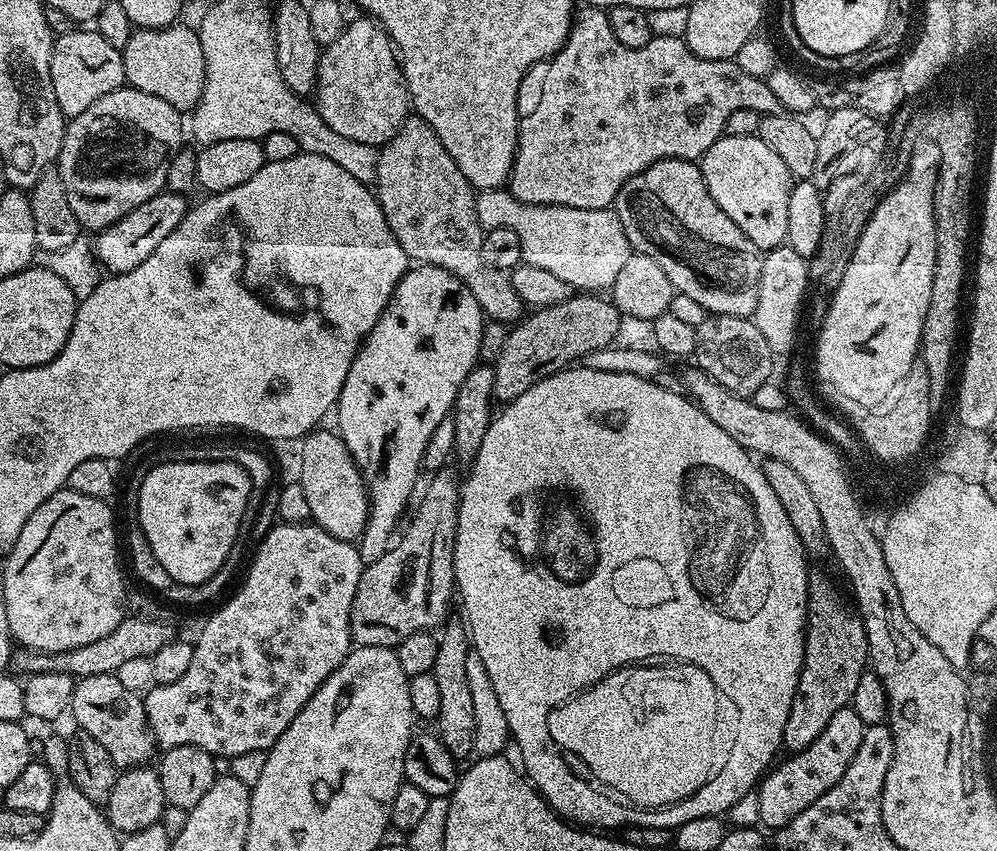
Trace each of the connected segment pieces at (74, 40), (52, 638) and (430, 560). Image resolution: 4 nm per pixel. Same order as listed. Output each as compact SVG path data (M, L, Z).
M95 30L59 33L52 41L50 82L64 117L82 114L82 110L90 110L98 98L125 87L123 51L110 46L110 42L106 42L106 38L102 38L102 34Z
M61 490L50 498L46 498L46 502L42 502L42 506L38 506L38 510L34 510L34 514L26 518L26 526L22 526L22 534L18 534L18 542L14 542L12 549L6 553L5 560L8 561L4 564L4 592L2 592L2 598L6 602L6 622L12 631L12 639L17 645L41 653L74 650L75 647L89 645L90 642L96 642L98 638L105 637L124 620L126 617L124 599L127 598L128 592L124 589L124 572L120 569L122 552L121 549L120 552L116 549L116 520L112 517L112 506L106 500L86 498L86 494Z
M452 466L439 468L424 493L423 488L419 493L412 521L403 525L398 539L378 562L364 566L358 590L354 590L354 606L350 606L350 630L357 645L395 650L410 634L439 629L449 619L448 607L452 600L454 604L456 592L452 559L462 487L455 476Z

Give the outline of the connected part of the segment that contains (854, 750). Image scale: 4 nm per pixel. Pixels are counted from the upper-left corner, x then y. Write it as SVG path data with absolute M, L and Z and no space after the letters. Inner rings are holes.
M851 706L843 708L838 710L838 714L834 714L834 718L830 718L826 730L822 730L822 734L818 734L818 738L814 738L814 742L810 742L806 750L791 753L787 757L789 760L781 759L761 779L754 792L756 812L765 824L763 827L775 830L786 826L794 818L798 818L802 810L818 802L818 798L822 798L822 794L826 794L826 790L830 790L830 786L834 786L838 778L846 774L850 758L854 758L854 754L858 754L858 746L862 746L865 727L862 718L858 718Z

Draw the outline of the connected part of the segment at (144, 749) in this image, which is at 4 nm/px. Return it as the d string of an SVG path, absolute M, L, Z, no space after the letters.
M94 674L93 677L77 679L72 686L70 716L76 719L75 727L79 731L90 734L90 738L98 738L98 742L102 742L102 746L106 746L106 754L110 754L117 769L127 770L147 765L151 761L148 759L152 755L154 755L153 757L157 755L158 745L156 739L152 737L152 731L148 729L148 719L144 716L143 699L137 693L127 689L116 674Z

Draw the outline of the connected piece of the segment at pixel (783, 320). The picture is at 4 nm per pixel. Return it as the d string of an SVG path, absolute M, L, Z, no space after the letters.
M781 246L763 253L762 278L758 286L758 306L754 317L766 346L774 354L788 352L796 344L796 328L801 327L800 310L804 307L804 295L808 289L808 260L792 248Z

